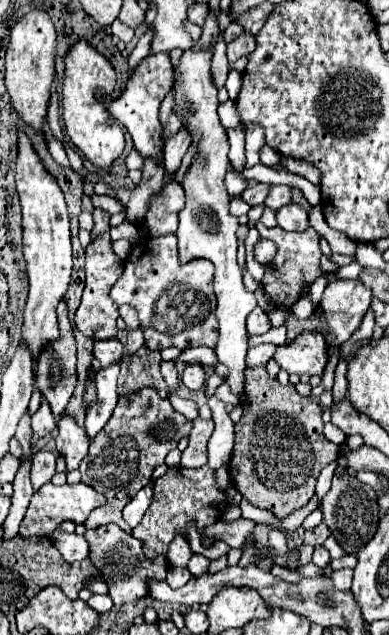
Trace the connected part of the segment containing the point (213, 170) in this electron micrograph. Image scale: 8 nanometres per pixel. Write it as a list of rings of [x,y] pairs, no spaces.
[[[186,50],[180,58],[180,64],[174,68],[174,90],[176,90],[176,106],[178,116],[186,126],[190,126],[190,132],[194,134],[194,142],[198,142],[198,150],[192,158],[192,166],[184,178],[184,192],[186,192],[186,206],[180,212],[180,224],[178,224],[178,254],[180,262],[186,264],[194,258],[210,260],[216,268],[216,298],[218,298],[218,310],[216,316],[220,320],[220,338],[216,344],[216,356],[222,364],[230,368],[228,384],[236,396],[242,398],[242,374],[246,370],[244,358],[248,350],[248,332],[246,332],[246,318],[250,310],[256,308],[256,298],[252,292],[248,292],[242,284],[242,272],[236,262],[236,228],[238,218],[230,214],[228,202],[230,196],[224,186],[224,174],[228,170],[228,136],[224,126],[220,124],[220,118],[216,114],[218,108],[218,90],[212,84],[210,74],[210,62],[212,62],[214,50]]]

